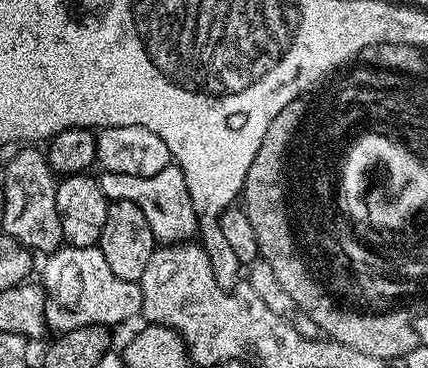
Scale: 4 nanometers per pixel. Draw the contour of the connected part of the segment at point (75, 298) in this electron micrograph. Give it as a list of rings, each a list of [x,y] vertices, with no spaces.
[[[63,246],[45,257],[40,285],[46,295],[45,327],[54,334],[90,327],[93,324],[115,326],[136,317],[142,310],[141,283],[116,278],[101,247]]]

